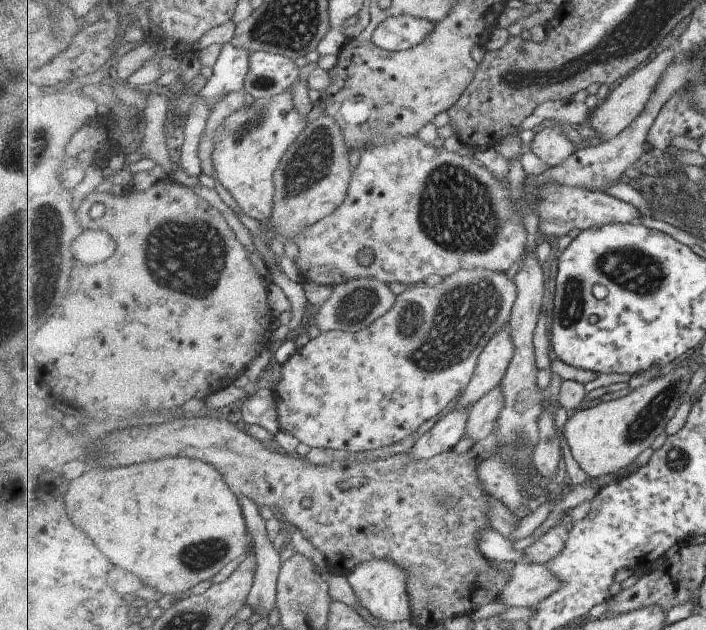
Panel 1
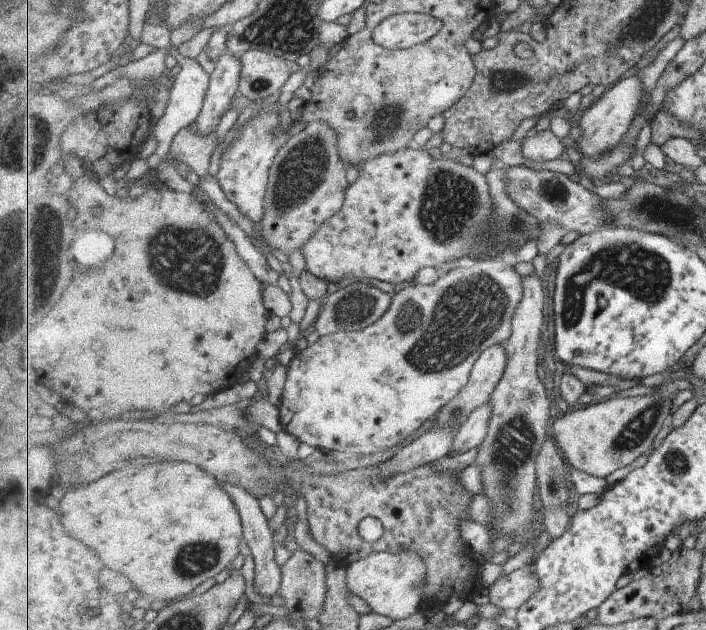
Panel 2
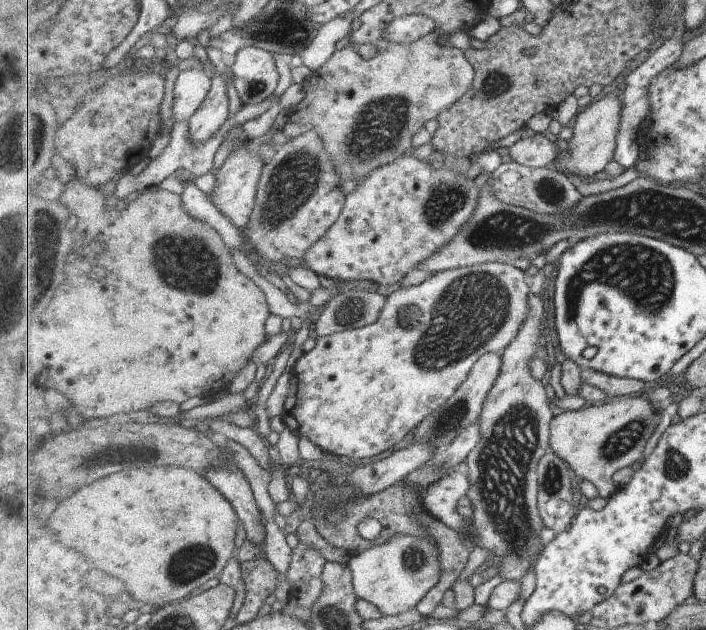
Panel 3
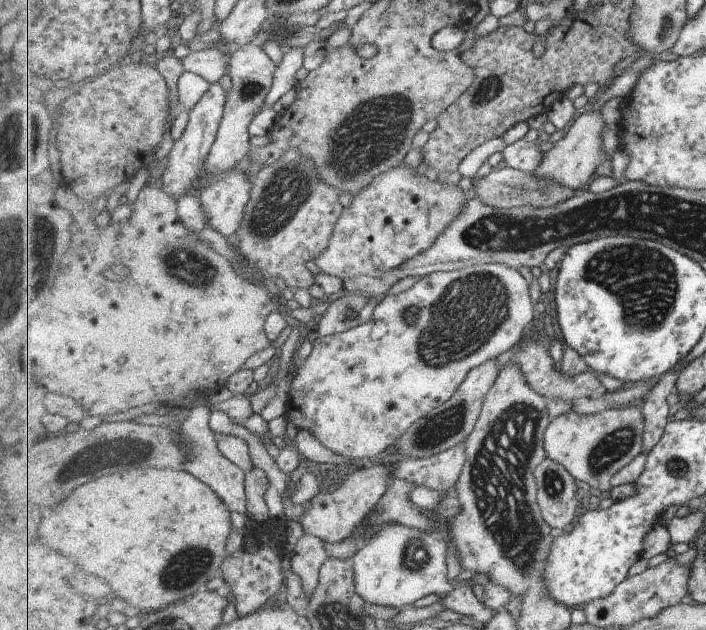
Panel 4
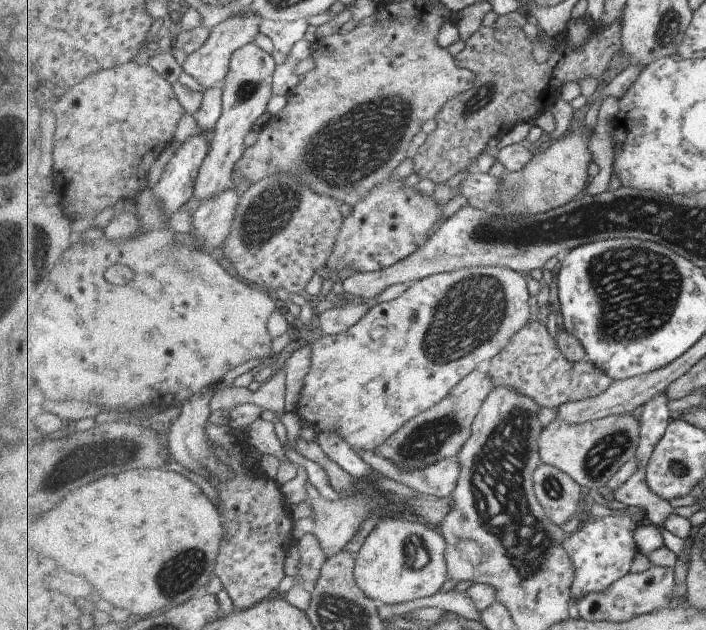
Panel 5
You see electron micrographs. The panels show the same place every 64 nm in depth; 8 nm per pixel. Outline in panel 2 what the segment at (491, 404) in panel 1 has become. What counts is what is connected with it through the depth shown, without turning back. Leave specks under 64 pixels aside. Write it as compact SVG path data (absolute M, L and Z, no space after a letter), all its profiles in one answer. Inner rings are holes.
M483 404L483 406L477 408L477 410L469 416L469 420L460 428L455 442L453 442L451 450L449 450L448 456L462 454L484 443L487 438L487 432L489 432L491 416L493 416L491 404Z

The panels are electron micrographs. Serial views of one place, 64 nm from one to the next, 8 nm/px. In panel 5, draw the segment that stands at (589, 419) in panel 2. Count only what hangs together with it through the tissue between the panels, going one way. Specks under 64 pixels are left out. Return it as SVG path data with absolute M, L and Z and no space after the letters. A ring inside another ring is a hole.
M638 414L615 415L569 424L554 419L541 432L540 455L545 464L550 464L569 474L581 486L588 489L603 488L609 480L629 462L637 457L641 439L641 421Z

